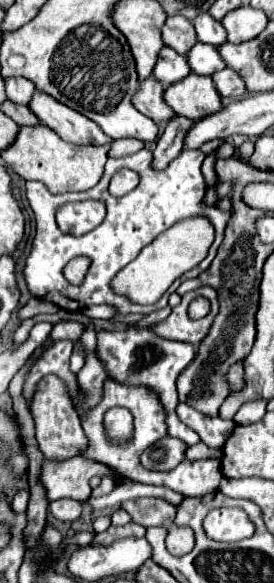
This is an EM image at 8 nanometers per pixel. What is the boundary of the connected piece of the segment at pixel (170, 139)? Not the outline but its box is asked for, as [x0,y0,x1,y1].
[153,116,193,170]

